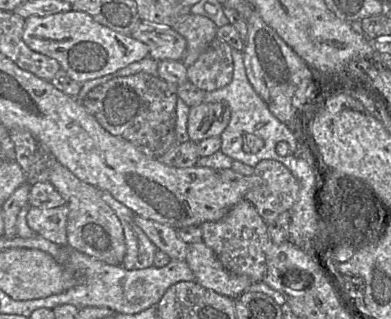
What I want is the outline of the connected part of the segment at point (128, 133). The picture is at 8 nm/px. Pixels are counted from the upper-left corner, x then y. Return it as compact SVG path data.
M141 72L115 77L96 86L88 92L82 103L110 134L124 138L150 158L159 158L176 144L177 87L159 76Z

